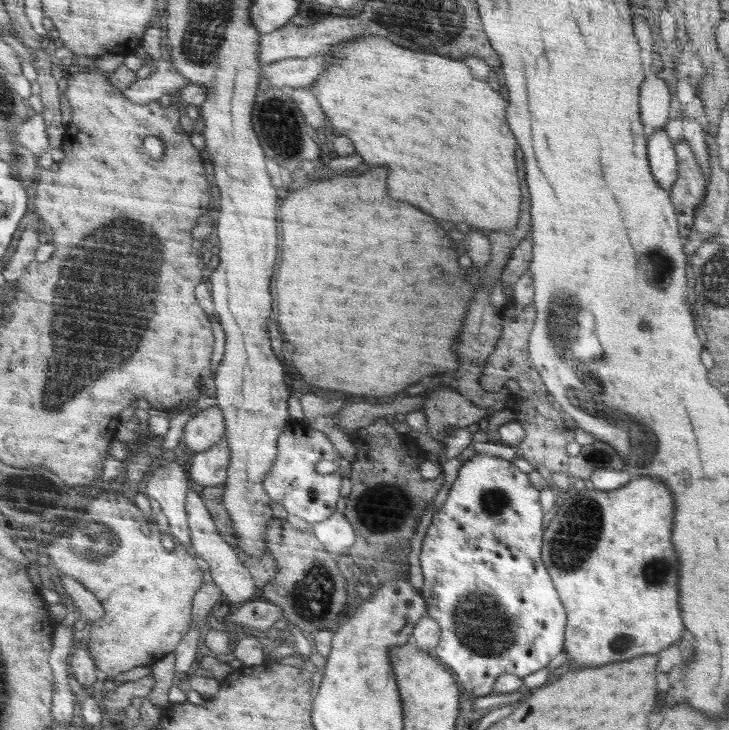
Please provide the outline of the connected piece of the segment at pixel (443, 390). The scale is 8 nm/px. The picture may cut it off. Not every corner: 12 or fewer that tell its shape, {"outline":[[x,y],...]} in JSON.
{"outline":[[438,385],[423,404],[428,436],[474,429],[490,412]]}

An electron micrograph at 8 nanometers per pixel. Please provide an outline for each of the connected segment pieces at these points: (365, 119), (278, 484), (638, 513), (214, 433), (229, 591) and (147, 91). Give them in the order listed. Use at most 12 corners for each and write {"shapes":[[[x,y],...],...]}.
{"shapes":[[[379,36],[308,88],[392,196],[520,216],[508,102]],[[292,421],[263,487],[310,524],[332,516],[340,473],[326,434]],[[563,494],[542,560],[578,668],[688,636],[674,500]],[[216,404],[186,423],[181,441],[192,454],[224,436]],[[192,488],[185,507],[189,549],[209,564],[230,602],[257,590],[237,551],[222,539],[202,497]],[[169,59],[152,76],[124,91],[130,101],[148,105],[174,96],[190,83]]]}

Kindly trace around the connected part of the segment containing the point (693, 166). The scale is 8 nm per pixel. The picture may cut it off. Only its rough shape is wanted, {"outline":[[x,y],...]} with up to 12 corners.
{"outline":[[675,144],[669,191],[680,234],[693,241],[694,216],[709,180],[690,144]]}

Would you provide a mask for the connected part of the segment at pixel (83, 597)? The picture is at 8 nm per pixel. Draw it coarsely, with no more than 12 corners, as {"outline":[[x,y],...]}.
{"outline":[[72,576],[63,587],[88,624],[106,616],[95,592]]}

